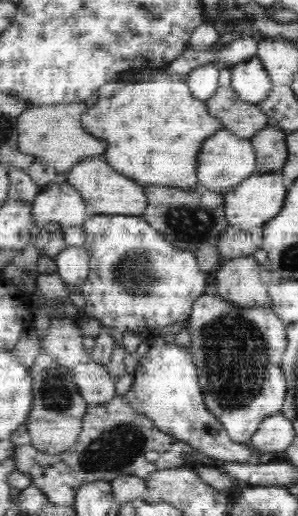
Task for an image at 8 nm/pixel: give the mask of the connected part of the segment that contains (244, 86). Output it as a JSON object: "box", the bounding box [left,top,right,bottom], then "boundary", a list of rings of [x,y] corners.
{"box":[229,58,274,105],"boundary":[[[248,58],[229,70],[231,88],[240,100],[258,105],[269,97],[274,86],[260,58]]]}

